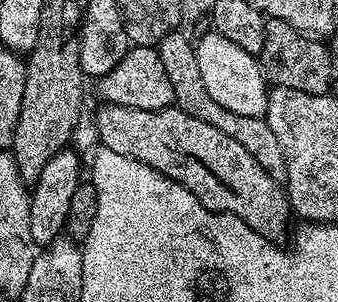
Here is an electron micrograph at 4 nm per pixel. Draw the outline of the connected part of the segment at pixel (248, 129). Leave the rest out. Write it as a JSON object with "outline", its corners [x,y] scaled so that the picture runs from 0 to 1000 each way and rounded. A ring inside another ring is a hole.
{"outline":[[[527,99],[494,113],[476,142],[462,149],[470,192],[482,192],[482,232],[494,232],[494,258],[506,272],[512,301],[512,344],[538,358],[565,391],[589,391],[589,404],[612,404],[612,417],[636,417],[636,430],[660,430],[680,457],[695,457],[790,576],[822,603],[840,603],[849,589],[849,536],[837,523],[837,483],[825,483],[825,457],[802,434],[802,417],[766,384],[731,377],[683,377],[683,364],[660,364],[624,311],[612,311],[612,285],[601,285],[601,245],[589,245],[589,192],[574,136],[544,119],[544,103]]]}

